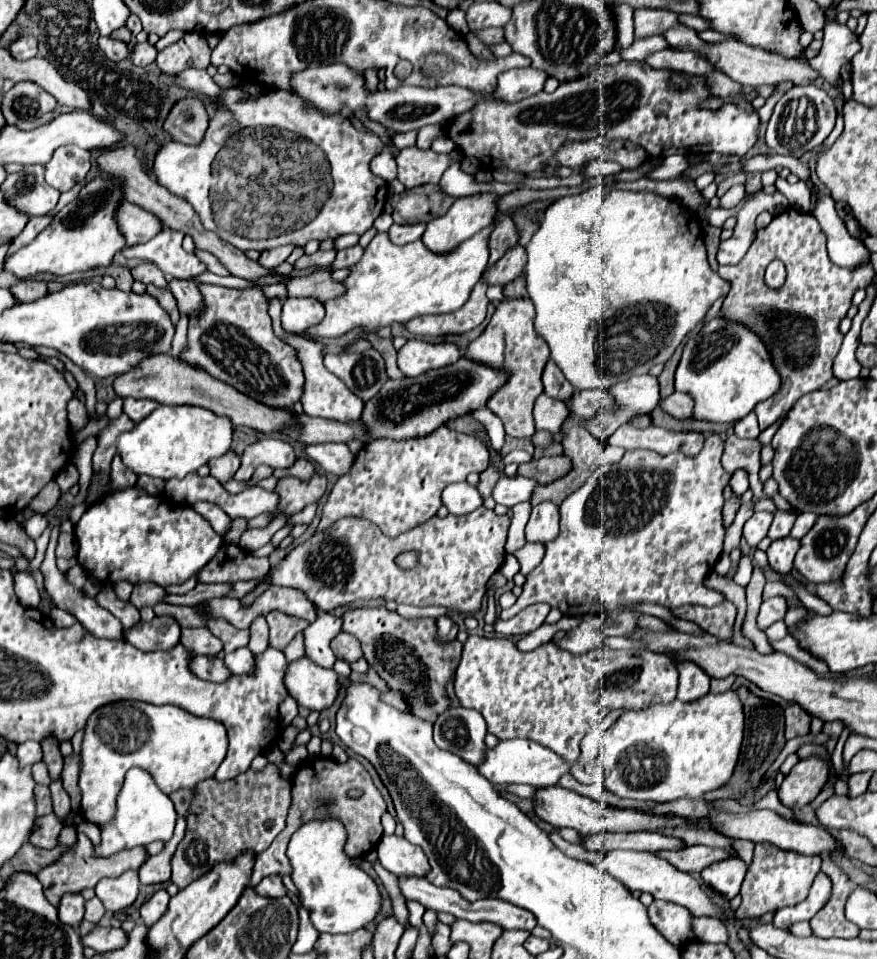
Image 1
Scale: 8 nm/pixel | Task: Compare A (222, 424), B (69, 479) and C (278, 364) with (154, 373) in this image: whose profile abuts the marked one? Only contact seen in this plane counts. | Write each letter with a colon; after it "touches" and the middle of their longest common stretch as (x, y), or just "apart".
A: touches (203, 408)
B: apart
C: touches (242, 393)

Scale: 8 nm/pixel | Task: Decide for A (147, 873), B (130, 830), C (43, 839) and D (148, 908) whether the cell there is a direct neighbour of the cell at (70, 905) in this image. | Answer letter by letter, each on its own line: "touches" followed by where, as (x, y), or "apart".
A: apart
B: apart
C: apart
D: apart

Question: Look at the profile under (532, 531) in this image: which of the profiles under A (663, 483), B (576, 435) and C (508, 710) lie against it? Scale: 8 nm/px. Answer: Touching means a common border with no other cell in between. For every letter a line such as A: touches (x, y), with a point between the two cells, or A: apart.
A: touches (559, 526)
B: touches (546, 500)
C: apart

